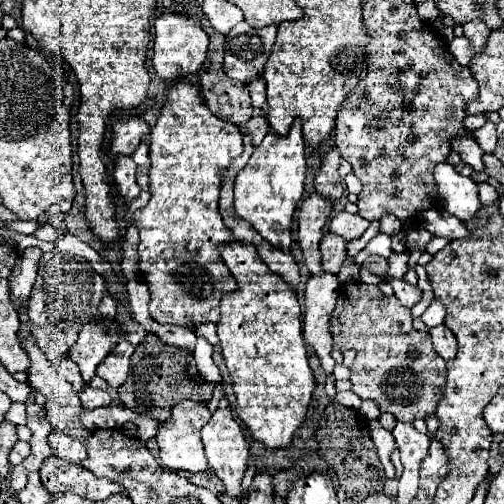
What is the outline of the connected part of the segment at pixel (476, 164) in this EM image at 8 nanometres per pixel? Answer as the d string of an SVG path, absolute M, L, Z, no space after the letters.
M459 138L459 140L455 140L455 150L461 154L461 160L465 164L469 164L475 172L485 172L485 164L483 164L485 152L481 150L481 146L475 140Z

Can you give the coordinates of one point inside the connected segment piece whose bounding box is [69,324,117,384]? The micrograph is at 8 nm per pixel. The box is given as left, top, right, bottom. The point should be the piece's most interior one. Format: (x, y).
(94, 343)

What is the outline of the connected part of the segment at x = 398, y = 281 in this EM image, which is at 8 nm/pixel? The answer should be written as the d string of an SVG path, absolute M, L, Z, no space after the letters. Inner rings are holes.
M387 278L385 280L393 290L395 290L395 296L399 298L399 302L407 308L411 308L419 298L421 298L421 290L419 286L413 286L409 282L405 282L403 278Z

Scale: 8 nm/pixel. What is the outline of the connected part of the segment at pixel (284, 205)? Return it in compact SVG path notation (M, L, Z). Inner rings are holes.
M295 118L291 130L285 138L277 134L267 134L259 146L255 146L253 156L245 168L235 178L235 212L247 220L269 244L281 252L291 250L291 226L293 212L303 194L305 182L305 144L301 136L301 120Z

